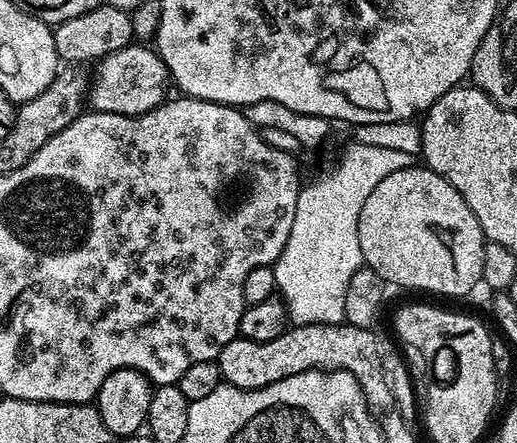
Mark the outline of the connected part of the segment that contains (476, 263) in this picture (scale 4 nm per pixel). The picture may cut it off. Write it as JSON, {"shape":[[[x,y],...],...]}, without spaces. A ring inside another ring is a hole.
{"shape":[[[415,166],[388,174],[388,178],[384,178],[384,182],[380,182],[368,198],[364,198],[358,233],[363,265],[371,268],[387,285],[419,288],[422,292],[435,292],[438,296],[466,296],[474,287],[479,287],[487,238],[468,202],[460,198],[457,190],[443,176],[430,168]]]}

